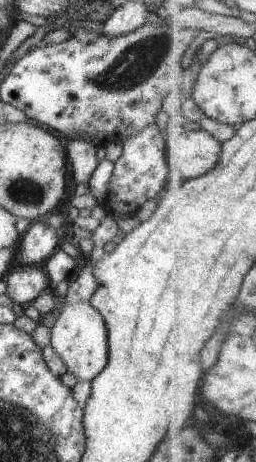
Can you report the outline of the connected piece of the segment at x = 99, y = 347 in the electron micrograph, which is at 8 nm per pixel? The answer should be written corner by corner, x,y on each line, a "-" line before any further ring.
64,302
49,331
49,344
52,350
64,363
67,373
74,376
77,381
91,382
104,368
108,356
106,327
100,313
89,303

